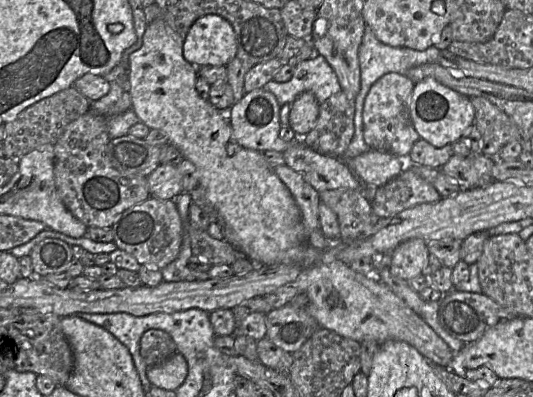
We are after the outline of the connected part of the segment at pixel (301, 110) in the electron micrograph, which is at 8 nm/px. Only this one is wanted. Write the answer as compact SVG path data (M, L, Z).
M310 92L300 94L289 106L290 127L298 136L305 136L316 125L319 103Z

